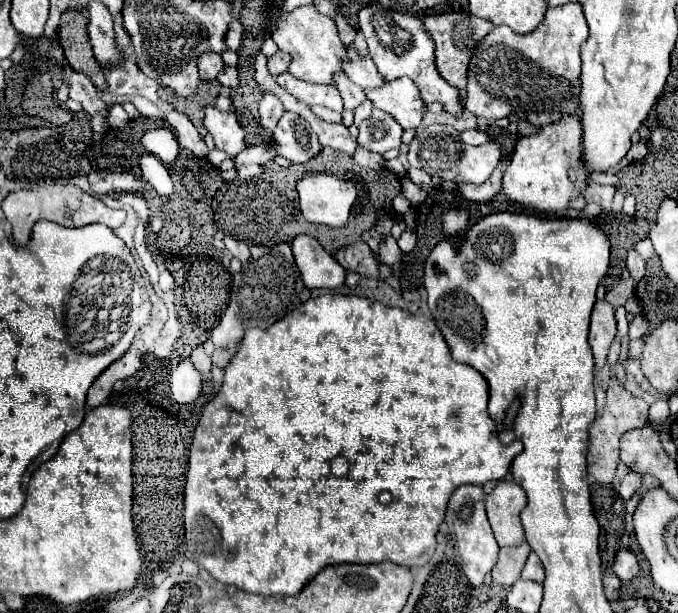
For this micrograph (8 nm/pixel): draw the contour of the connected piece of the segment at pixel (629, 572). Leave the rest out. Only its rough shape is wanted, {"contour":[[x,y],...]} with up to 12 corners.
{"contour":[[630,550],[616,554],[614,574],[620,580],[630,580],[640,566]]}

